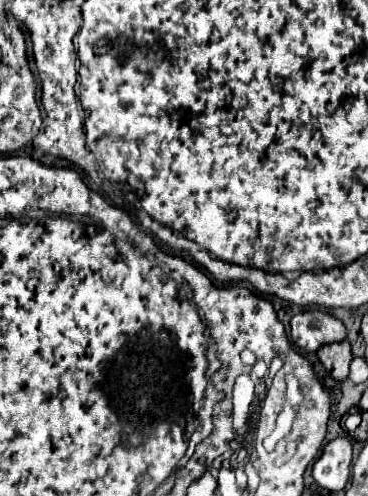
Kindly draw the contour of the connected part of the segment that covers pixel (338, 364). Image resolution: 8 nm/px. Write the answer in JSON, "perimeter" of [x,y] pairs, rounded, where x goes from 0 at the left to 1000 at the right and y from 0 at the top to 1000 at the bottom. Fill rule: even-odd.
{"perimeter":[[[927,688],[927,692],[905,692],[905,696],[883,696],[883,704],[872,704],[861,712],[867,728],[878,732],[878,740],[889,744],[889,752],[910,764],[910,768],[938,768],[948,756],[948,732],[954,732],[954,696],[948,688]]]}

